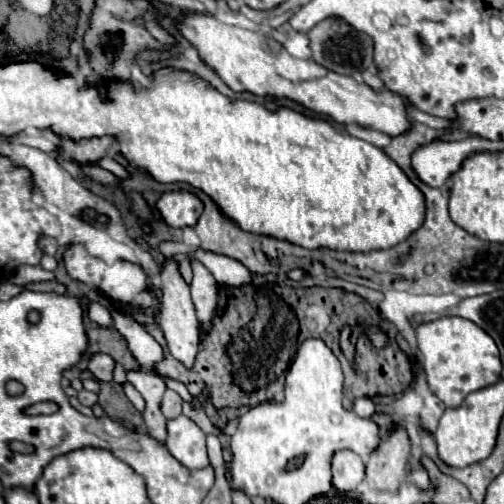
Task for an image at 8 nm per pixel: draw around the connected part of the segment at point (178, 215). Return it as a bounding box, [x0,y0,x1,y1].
[157,190,203,228]

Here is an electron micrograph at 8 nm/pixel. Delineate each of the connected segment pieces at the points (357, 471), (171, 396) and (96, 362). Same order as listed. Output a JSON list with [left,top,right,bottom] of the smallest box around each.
[[333,452,365,492],[161,390,183,420],[89,354,115,382]]

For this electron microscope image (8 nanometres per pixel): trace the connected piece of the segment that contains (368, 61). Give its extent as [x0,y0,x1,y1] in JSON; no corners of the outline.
[307,18,373,74]

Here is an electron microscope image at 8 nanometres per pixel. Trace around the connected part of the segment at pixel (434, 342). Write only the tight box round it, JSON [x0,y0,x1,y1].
[415,316,501,408]

